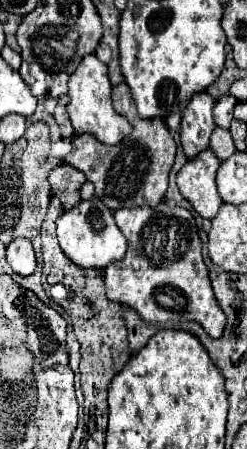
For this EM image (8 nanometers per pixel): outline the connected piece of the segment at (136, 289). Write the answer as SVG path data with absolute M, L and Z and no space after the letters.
M162 201L158 207L118 209L114 219L128 239L128 253L122 261L114 261L104 269L108 299L136 309L148 323L198 321L208 335L220 337L226 317L214 297L208 269L202 261L202 241L192 213Z

